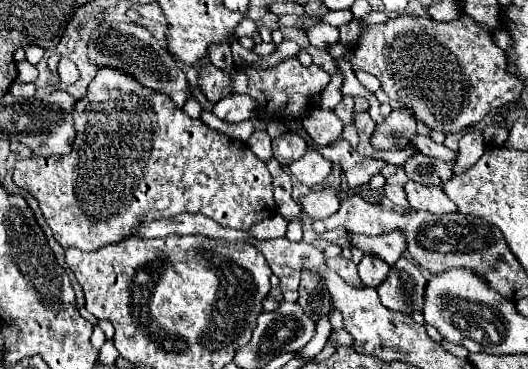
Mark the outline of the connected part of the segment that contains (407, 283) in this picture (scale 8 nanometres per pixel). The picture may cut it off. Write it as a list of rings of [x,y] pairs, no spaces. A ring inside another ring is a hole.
[[[399,258],[391,268],[387,278],[377,286],[381,302],[389,310],[411,314],[423,308],[423,288],[427,280],[419,266],[407,258]]]

